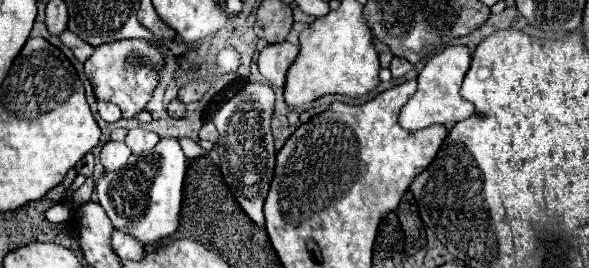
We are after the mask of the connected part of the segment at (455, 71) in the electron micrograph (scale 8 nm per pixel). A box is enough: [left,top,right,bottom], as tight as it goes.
[398,45,474,131]

